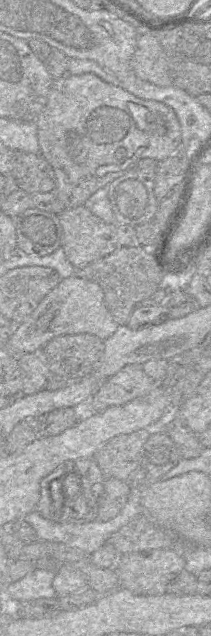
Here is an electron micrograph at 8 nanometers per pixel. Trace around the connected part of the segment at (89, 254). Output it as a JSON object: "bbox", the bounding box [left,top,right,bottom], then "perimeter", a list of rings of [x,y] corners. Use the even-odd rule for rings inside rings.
{"bbox":[58,205,118,269],"perimeter":[[[85,205],[58,215],[63,230],[62,248],[76,269],[100,260],[118,248],[117,224],[107,224]]]}

